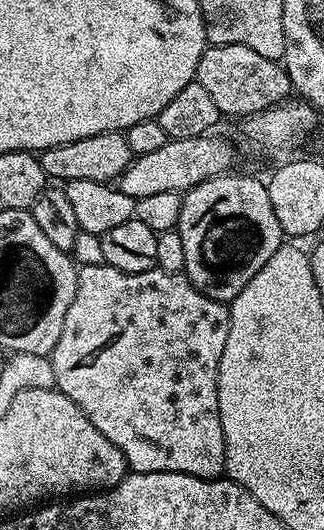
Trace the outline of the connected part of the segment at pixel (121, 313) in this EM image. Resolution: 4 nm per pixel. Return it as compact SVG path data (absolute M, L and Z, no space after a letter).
M83 265L77 270L77 290L75 299L71 299L71 307L67 307L67 319L63 319L63 335L59 335L59 343L55 343L51 354L54 367L54 383L63 395L67 395L80 407L123 451L125 464L135 473L186 473L199 479L212 481L225 473L225 440L223 439L223 423L219 423L219 395L217 380L219 379L219 359L223 359L223 347L227 343L229 330L229 305L224 301L213 301L195 288L188 277L179 273L168 273L162 269L148 269L142 273L124 273L110 265Z

